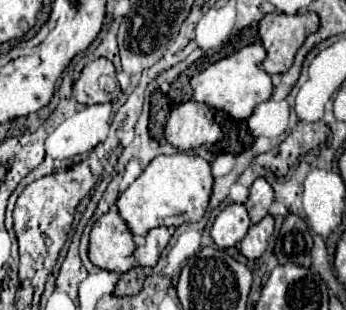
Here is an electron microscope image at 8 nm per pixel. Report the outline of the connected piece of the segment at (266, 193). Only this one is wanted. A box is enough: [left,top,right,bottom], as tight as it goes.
[244,178,274,224]

